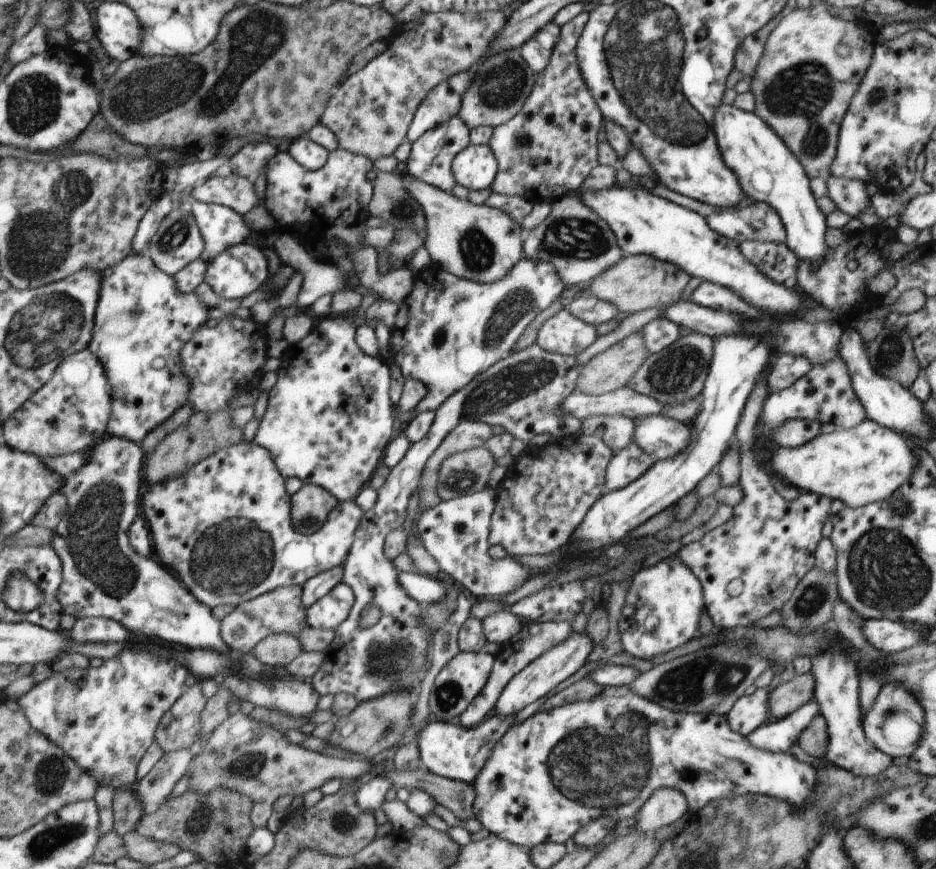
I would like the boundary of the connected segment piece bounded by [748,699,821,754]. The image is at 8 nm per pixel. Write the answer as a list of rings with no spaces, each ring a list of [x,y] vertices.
[[[813,699],[785,716],[784,720],[766,722],[759,726],[752,734],[748,734],[748,740],[760,750],[768,750],[776,754],[788,753],[788,750],[794,746],[794,741],[802,734],[802,730],[820,715],[820,706]]]

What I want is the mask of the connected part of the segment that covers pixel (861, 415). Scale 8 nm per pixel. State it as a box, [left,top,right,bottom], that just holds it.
[760,356,866,440]

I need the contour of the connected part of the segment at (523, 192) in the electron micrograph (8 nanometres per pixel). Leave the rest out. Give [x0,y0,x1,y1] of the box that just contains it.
[488,11,603,205]

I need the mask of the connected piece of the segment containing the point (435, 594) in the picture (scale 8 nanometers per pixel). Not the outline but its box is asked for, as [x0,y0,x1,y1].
[398,572,445,607]

